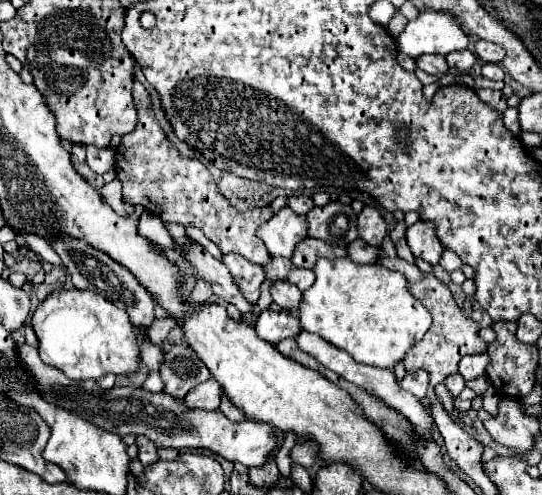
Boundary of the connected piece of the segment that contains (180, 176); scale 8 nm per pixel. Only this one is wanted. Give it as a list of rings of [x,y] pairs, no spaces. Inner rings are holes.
[[[135,82],[133,98],[139,112],[139,122],[131,134],[123,136],[121,146],[115,150],[115,170],[117,178],[123,182],[123,200],[131,206],[143,206],[147,212],[159,216],[163,226],[181,224],[199,228],[221,248],[223,254],[237,252],[247,260],[265,266],[271,260],[271,254],[255,232],[275,214],[271,206],[245,212],[235,210],[219,192],[217,180],[211,176],[207,166],[197,158],[181,156],[165,136],[163,128],[155,120],[151,98],[141,82]]]

